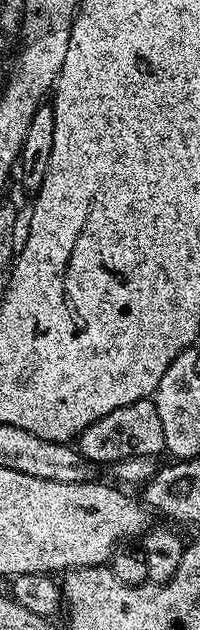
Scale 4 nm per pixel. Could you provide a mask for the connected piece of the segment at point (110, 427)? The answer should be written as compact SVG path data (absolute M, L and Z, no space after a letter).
M153 398L141 399L132 405L124 405L120 409L112 409L100 421L88 425L76 440L78 452L87 461L95 465L107 463L113 465L128 457L148 457L154 459L166 450L164 445L164 428L160 425L160 413L156 413Z

